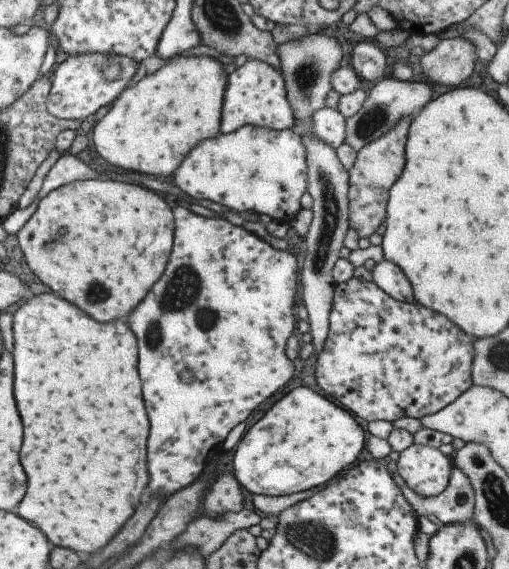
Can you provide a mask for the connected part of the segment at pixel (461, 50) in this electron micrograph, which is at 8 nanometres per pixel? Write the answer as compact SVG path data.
M453 37L441 39L431 52L423 54L419 66L433 85L457 87L473 72L476 58L471 40Z

